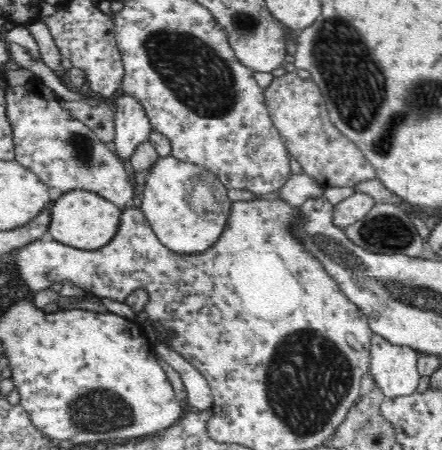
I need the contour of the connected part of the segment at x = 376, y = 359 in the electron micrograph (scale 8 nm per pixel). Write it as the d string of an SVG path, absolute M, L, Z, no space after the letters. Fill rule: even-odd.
M373 334L369 373L384 396L398 398L418 393L422 376L416 364L418 352L410 346L396 346Z

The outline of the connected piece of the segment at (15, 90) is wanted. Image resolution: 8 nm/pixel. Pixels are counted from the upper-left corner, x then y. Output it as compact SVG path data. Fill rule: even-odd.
M42 80L30 82L28 86L8 85L4 93L7 121L10 122L11 136L14 137L14 160L29 168L44 184L58 190L92 190L117 207L134 204L134 183L128 178L122 161L112 146L102 143L98 135L85 123L74 118L61 105L62 100Z

